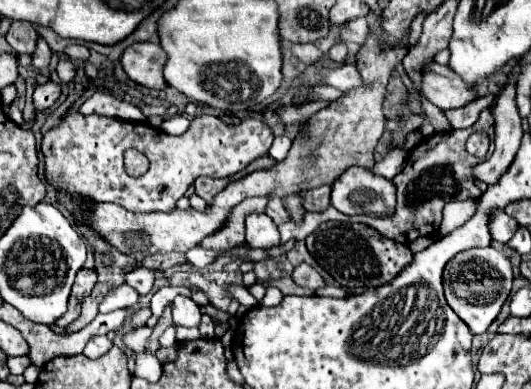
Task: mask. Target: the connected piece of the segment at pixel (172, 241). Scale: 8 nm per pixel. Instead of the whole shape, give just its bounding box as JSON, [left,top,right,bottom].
[76,18,406,260]

